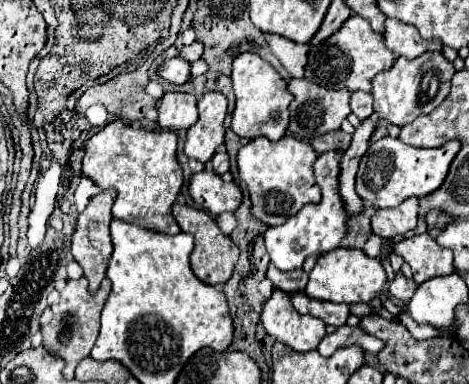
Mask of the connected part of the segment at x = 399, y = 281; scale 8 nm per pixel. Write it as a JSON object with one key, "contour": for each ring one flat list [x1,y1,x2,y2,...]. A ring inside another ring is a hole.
{"contour":[[396,273,396,277,390,283,390,289,388,291,390,291,390,295,394,295,400,301,410,301,412,293,416,291,416,283,410,281,410,279,406,279,402,273]]}

